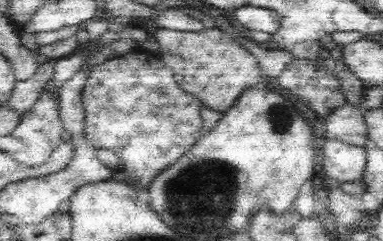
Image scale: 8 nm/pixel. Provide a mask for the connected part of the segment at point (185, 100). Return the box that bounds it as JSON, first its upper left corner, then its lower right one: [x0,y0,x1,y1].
[82,47,203,193]

